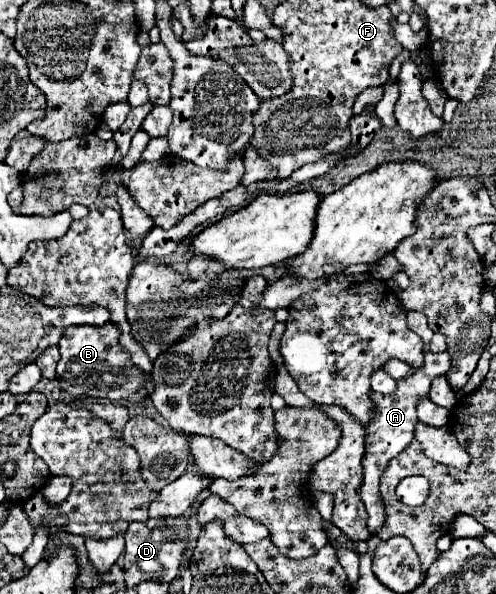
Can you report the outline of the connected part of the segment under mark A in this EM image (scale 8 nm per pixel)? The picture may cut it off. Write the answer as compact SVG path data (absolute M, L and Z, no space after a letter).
M424 351L424 367L420 367L420 371L416 371L416 367L412 367L412 373L404 379L396 381L396 391L392 395L374 395L372 391L372 403L376 403L374 411L372 411L372 419L366 427L366 451L362 457L362 467L364 467L364 479L362 485L356 489L356 493L360 495L362 503L366 505L368 511L368 531L376 533L378 529L384 527L386 523L386 511L384 511L384 501L380 499L380 475L384 473L386 465L390 459L394 459L400 451L404 451L404 447L408 447L408 443L414 439L416 433L416 405L420 403L420 399L424 395L428 395L432 377L436 375L446 375L450 367L450 355L448 353L430 353Z

